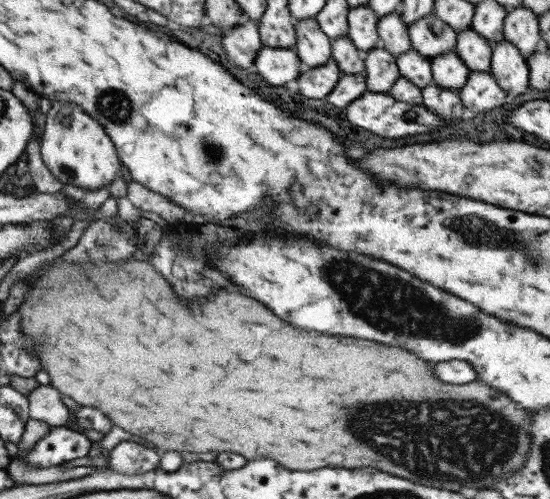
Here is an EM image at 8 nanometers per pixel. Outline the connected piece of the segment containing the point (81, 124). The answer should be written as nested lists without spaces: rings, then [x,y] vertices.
[[[51,101],[39,142],[39,154],[48,172],[63,186],[97,190],[111,184],[122,170],[115,147],[101,125],[92,120],[74,102]]]

